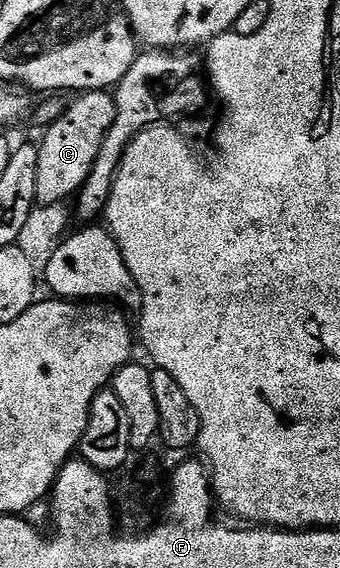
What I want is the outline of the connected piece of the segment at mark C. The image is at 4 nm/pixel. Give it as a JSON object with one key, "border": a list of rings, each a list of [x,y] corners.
{"border":[[[110,91],[84,92],[76,95],[72,104],[64,107],[61,118],[57,122],[46,125],[43,141],[38,141],[39,157],[37,158],[37,190],[36,198],[40,205],[63,204],[74,197],[82,188],[93,170],[93,162],[97,162],[97,154],[101,150],[101,142],[105,142],[105,134],[109,134],[109,126],[113,126],[115,117],[115,97]]]}

